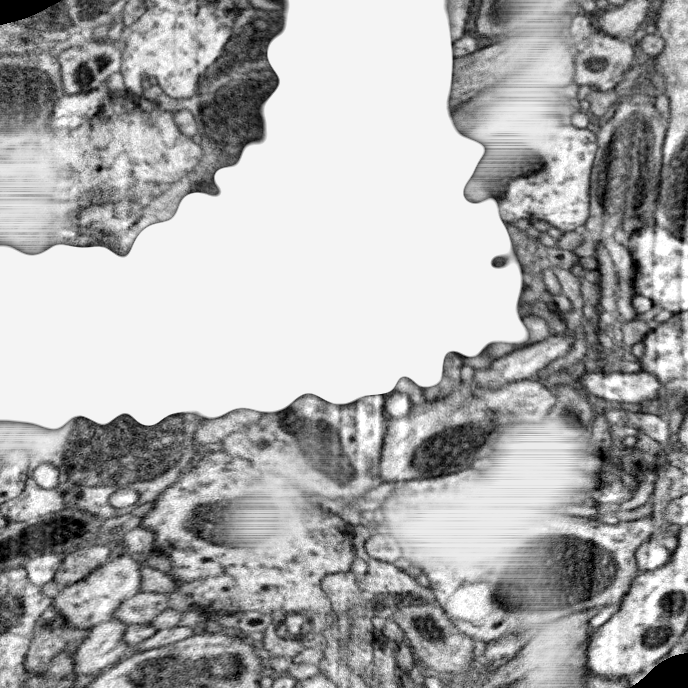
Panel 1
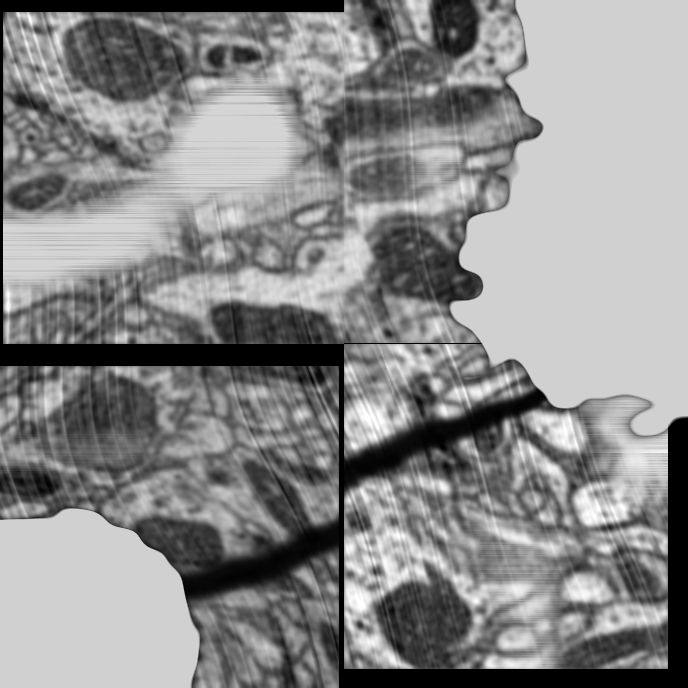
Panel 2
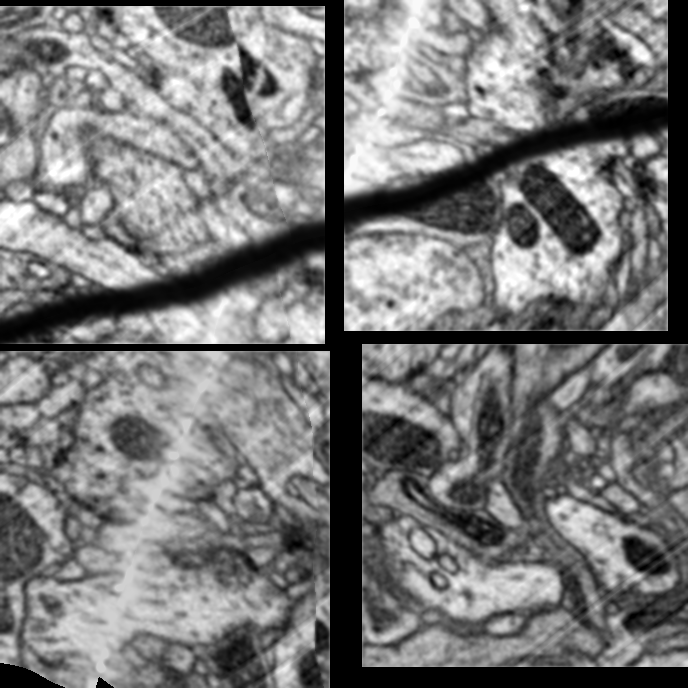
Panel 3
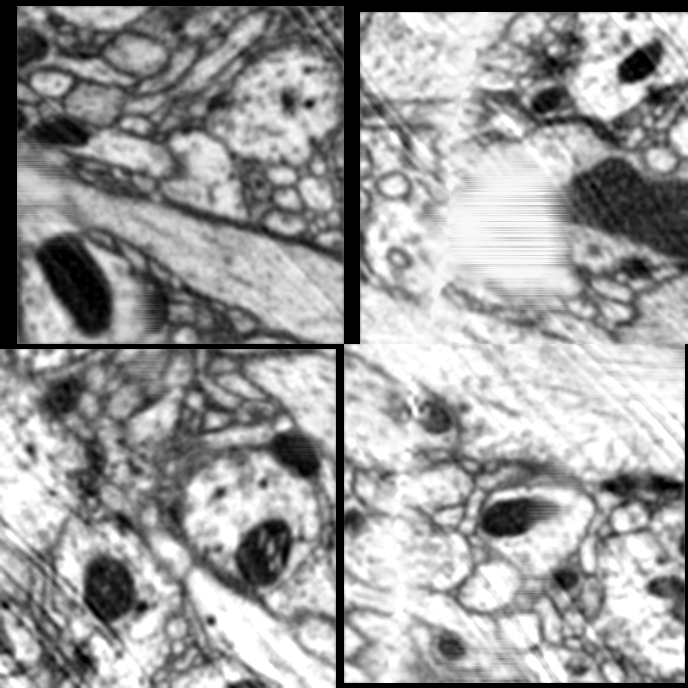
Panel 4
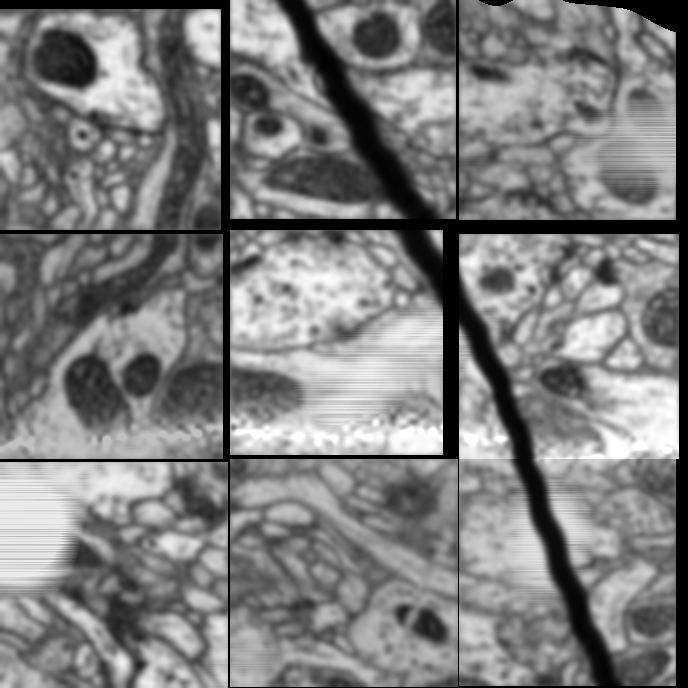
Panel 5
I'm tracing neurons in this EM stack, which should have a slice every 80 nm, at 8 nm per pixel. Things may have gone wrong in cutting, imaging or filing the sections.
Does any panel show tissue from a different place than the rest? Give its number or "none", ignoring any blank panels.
4

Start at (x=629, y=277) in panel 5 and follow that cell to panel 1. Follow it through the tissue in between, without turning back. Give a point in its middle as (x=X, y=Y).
(x=52, y=638)

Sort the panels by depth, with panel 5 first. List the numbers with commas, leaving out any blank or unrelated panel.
5, 3, 2, 1

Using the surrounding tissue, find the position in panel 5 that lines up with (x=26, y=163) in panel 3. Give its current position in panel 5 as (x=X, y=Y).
(x=594, y=594)

